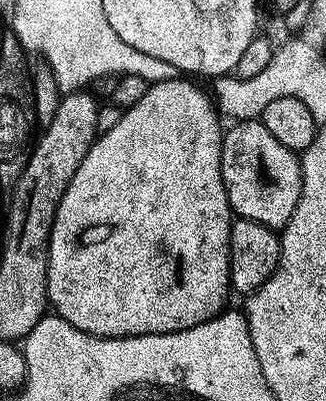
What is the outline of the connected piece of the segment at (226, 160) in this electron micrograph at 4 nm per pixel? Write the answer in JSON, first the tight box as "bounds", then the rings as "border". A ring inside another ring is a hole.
{"bounds":[221,118,301,229],"border":[[[260,118],[243,119],[232,124],[233,127],[224,132],[221,136],[221,176],[223,177],[223,185],[227,189],[227,197],[229,198],[229,210],[233,212],[234,216],[250,219],[264,227],[272,227],[280,229],[285,226],[285,222],[291,217],[291,213],[295,213],[295,205],[301,196],[301,161],[300,158],[292,151],[283,145],[279,145],[279,141],[275,141],[275,137],[271,137],[271,133],[261,123]]]}

